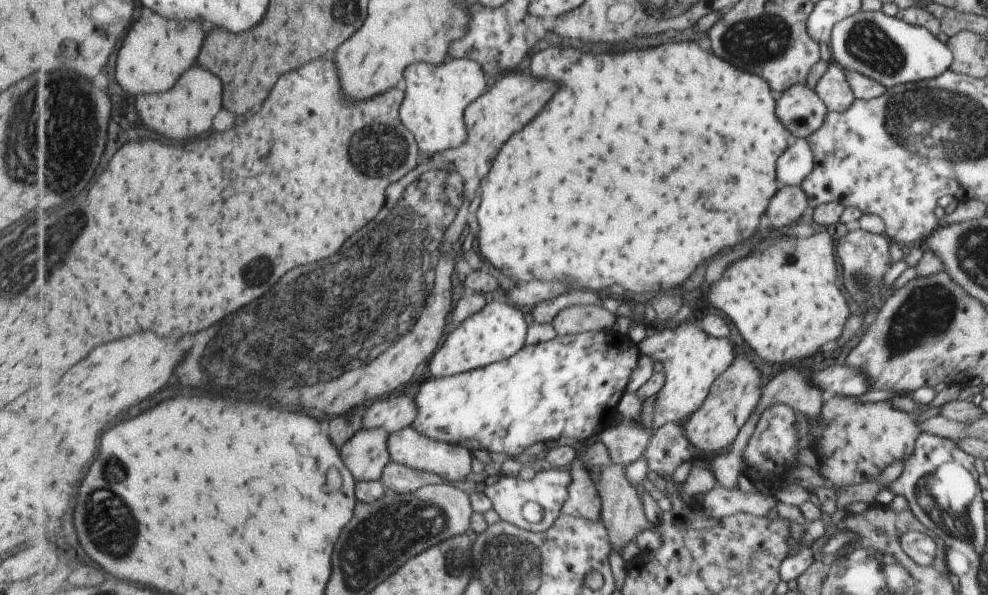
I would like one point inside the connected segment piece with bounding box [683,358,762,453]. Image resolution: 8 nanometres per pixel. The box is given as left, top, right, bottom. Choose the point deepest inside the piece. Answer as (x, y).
(732, 396)

